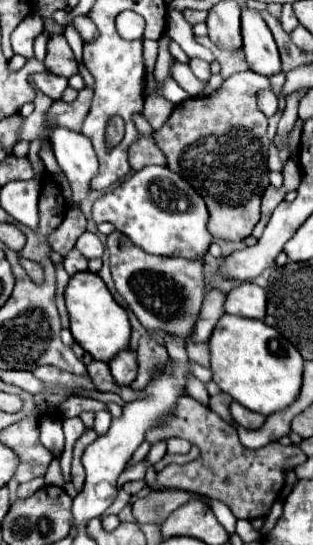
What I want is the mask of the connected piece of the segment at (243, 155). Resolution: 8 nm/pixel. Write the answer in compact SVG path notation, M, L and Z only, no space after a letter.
M253 70L233 74L211 96L183 100L179 106L175 106L169 120L153 132L155 144L167 158L167 168L183 176L205 198L209 208L209 232L219 240L243 242L247 236L251 236L255 224L259 222L261 196L269 186L267 120L257 106L257 94L261 90L271 90L271 84L265 76L259 76Z

